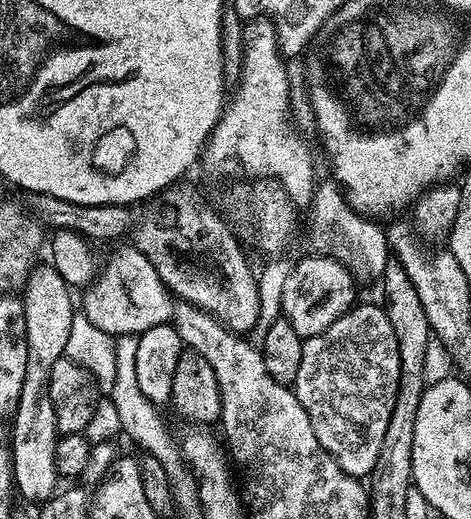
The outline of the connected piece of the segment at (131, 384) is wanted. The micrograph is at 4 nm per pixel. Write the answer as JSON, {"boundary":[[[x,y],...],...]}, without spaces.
{"boundary":[[[122,335],[115,339],[115,361],[117,363],[117,373],[114,378],[114,386],[108,393],[108,398],[117,407],[118,420],[123,435],[134,440],[151,459],[159,462],[168,475],[176,476],[182,462],[179,451],[174,440],[171,440],[166,426],[158,414],[157,405],[148,401],[146,396],[138,390],[138,383],[135,371],[136,349],[138,347],[138,337],[134,335]]]}

